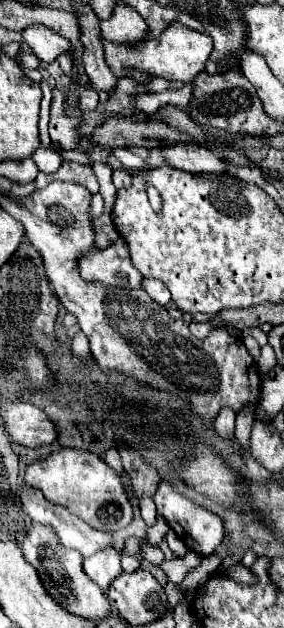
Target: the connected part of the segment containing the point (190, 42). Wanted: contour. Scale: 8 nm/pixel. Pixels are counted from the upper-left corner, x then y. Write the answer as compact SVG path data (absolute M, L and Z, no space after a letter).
M171 22L157 38L151 38L139 46L115 46L111 42L105 42L105 58L107 64L111 64L111 70L115 76L123 78L127 76L129 68L137 68L143 72L151 72L153 76L163 76L169 80L179 82L193 82L199 72L205 70L205 64L209 60L209 54L213 50L213 40L197 30L191 30L187 26L181 26L179 22Z

